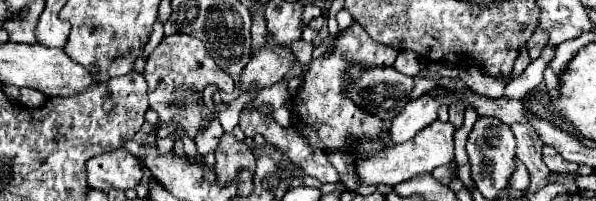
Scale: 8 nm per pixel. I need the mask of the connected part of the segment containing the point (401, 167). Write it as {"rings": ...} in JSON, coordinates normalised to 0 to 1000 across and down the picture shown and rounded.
{"rings":[[[730,597],[727,617],[720,617],[716,637],[710,637],[696,687],[690,687],[680,716],[666,716],[666,726],[653,726],[653,746],[636,746],[633,766],[602,766],[592,806],[596,836],[596,876],[602,896],[602,915],[673,915],[683,905],[703,866],[716,866],[723,846],[730,846],[733,826],[743,826],[750,806],[760,796],[760,627],[753,607],[740,607]]]}

